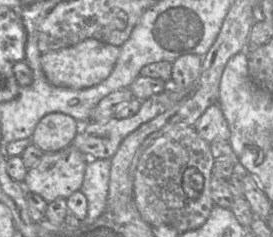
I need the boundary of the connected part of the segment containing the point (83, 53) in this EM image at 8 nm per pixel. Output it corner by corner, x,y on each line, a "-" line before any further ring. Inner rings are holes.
86,39
72,47
41,55
41,68
49,83
57,87
81,90
93,87
105,80
112,72
120,54
120,47

